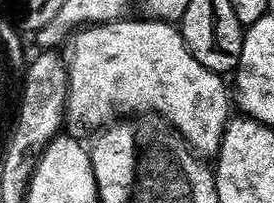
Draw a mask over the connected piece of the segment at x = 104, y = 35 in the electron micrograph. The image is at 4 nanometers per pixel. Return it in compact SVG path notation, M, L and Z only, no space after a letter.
M133 18L86 25L68 36L63 50L67 72L64 130L84 140L114 118L113 103L122 103L129 110L126 112L138 116L152 113L164 119L198 155L216 156L231 118L231 95L225 92L224 78L195 61L172 22Z

